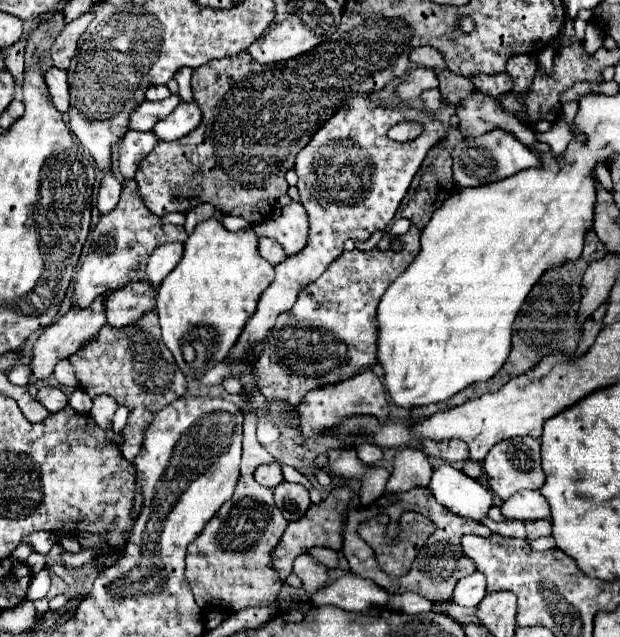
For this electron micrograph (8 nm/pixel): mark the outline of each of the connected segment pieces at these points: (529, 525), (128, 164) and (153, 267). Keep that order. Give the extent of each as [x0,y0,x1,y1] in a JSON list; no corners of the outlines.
[[525,520,551,540],[119,132,157,178],[147,242,183,286]]

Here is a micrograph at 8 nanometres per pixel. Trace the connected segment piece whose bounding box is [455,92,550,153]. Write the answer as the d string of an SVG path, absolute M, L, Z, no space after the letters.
M475 92L455 108L459 116L459 130L465 138L477 138L493 128L501 128L517 136L517 140L521 140L525 146L537 148L543 153L550 151L550 146L538 141L529 126L521 124L511 112L505 112L497 98Z

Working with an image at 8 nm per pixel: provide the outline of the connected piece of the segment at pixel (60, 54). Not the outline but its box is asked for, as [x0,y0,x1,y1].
[51,4,99,70]

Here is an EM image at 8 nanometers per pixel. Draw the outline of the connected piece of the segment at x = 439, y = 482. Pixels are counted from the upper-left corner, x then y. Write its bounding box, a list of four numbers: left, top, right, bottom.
[429,462,491,520]

